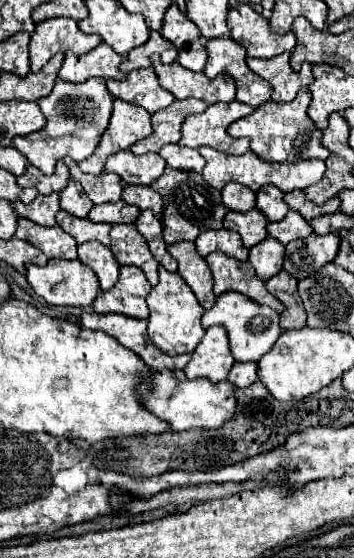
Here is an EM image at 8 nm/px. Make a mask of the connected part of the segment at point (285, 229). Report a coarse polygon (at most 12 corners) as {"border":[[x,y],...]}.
{"border":[[299,213],[267,223],[269,237],[287,245],[313,235]]}

